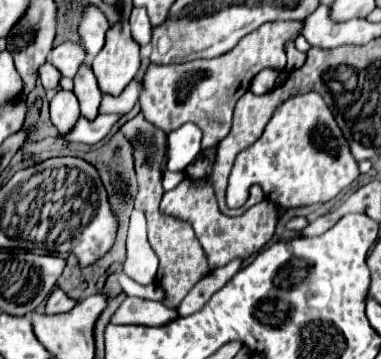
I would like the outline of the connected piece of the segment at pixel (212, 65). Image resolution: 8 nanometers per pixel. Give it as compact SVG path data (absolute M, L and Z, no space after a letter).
M303 21L265 23L245 35L231 51L213 59L195 59L173 65L149 63L141 81L141 111L147 121L159 125L165 133L191 121L203 129L203 149L217 145L229 133L233 105L245 91L249 91L251 79L265 67L275 67L277 71L285 69L285 43L299 37L303 25Z

